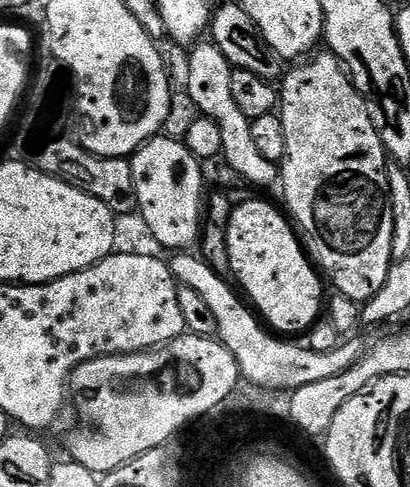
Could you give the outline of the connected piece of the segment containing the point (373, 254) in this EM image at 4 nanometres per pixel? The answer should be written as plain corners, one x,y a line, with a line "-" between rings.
315,54
291,66
294,68
291,71
289,68
280,80
280,114
286,146
286,155
280,164
280,188
286,194
285,210
292,216
300,231
302,226
301,234
310,238
305,240
304,247
312,256
313,262
321,268
324,275
326,270
325,278
334,282
333,290
337,294
362,305
367,299
380,293
380,285
384,285
394,259
394,222
390,204
390,182
386,176
388,156
378,126
370,116
368,100
354,88
345,67
333,54
325,54

